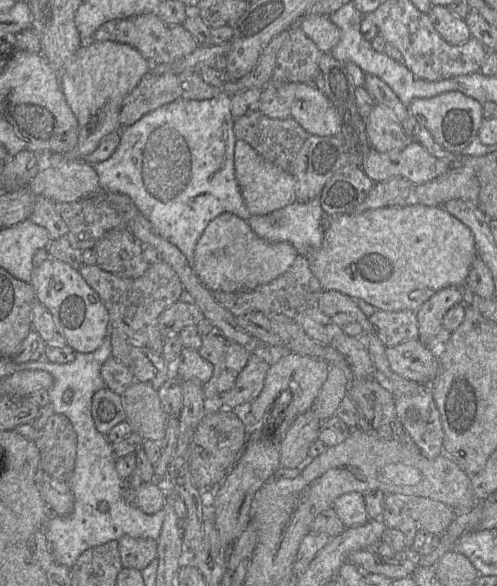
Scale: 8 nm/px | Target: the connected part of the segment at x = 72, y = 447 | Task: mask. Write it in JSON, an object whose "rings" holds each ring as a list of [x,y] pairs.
{"rings":[[[53,412],[34,442],[40,452],[42,470],[67,481],[74,469],[77,450],[77,435],[71,421]]]}

